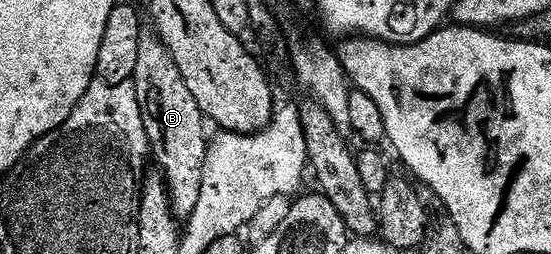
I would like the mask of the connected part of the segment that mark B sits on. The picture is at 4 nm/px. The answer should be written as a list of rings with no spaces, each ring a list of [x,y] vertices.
[[[146,28],[142,31],[140,56],[136,59],[136,72],[132,81],[140,100],[153,161],[158,161],[157,169],[166,180],[174,215],[179,223],[185,224],[199,203],[208,145],[207,123],[192,92],[188,92],[188,84],[184,84],[184,76],[180,76],[180,68],[176,68],[176,60],[172,60],[172,52],[168,52],[168,48],[162,43],[162,37],[153,29]]]

